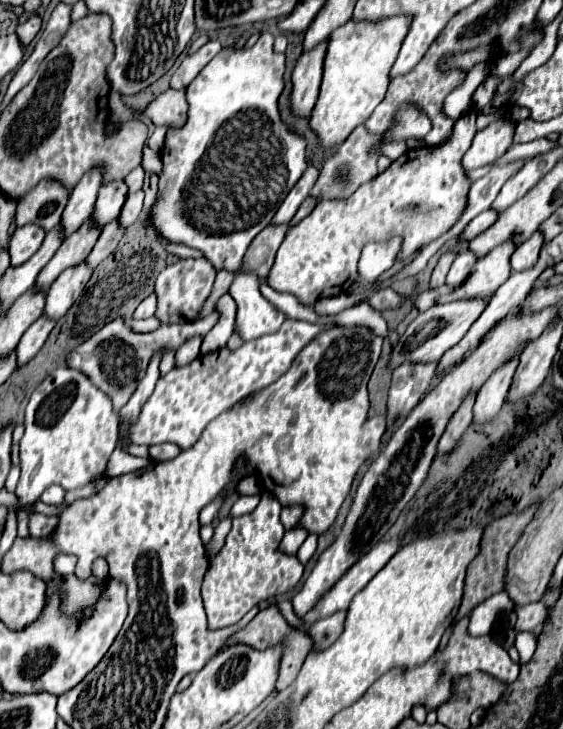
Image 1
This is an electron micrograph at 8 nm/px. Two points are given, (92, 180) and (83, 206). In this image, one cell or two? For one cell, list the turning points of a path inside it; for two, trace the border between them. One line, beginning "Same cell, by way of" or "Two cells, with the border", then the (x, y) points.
Same cell, by way of (91, 187)

